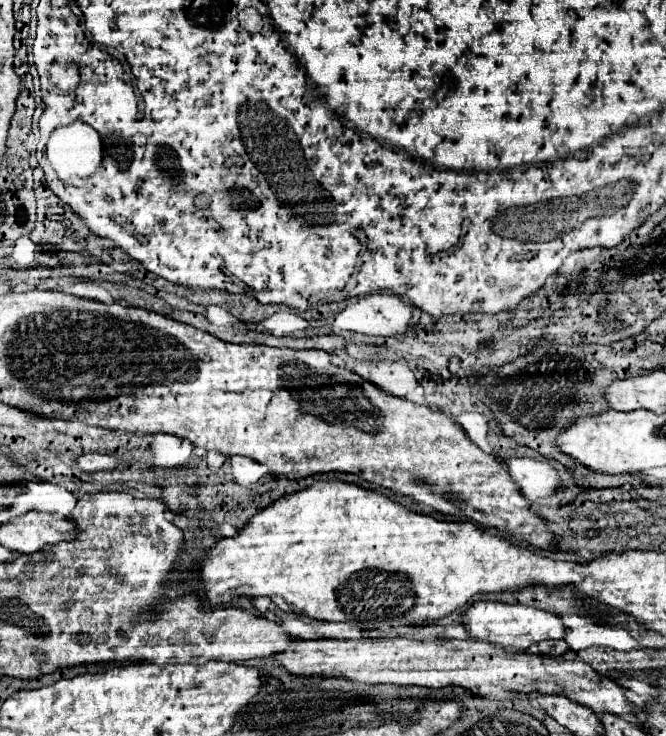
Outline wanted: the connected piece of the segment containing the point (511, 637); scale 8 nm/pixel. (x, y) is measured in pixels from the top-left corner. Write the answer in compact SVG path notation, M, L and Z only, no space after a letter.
M478 601L464 615L462 621L468 625L472 637L492 643L496 647L508 647L514 651L526 651L532 643L540 643L544 639L564 639L566 627L562 619L550 611L542 611L526 605L508 605L498 601Z

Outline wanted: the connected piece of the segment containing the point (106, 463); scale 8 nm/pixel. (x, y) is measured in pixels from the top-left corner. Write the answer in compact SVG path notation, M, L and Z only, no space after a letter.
M84 453L78 459L78 467L82 471L104 471L104 469L114 469L118 467L118 459L108 457L108 455L100 455L100 453Z

